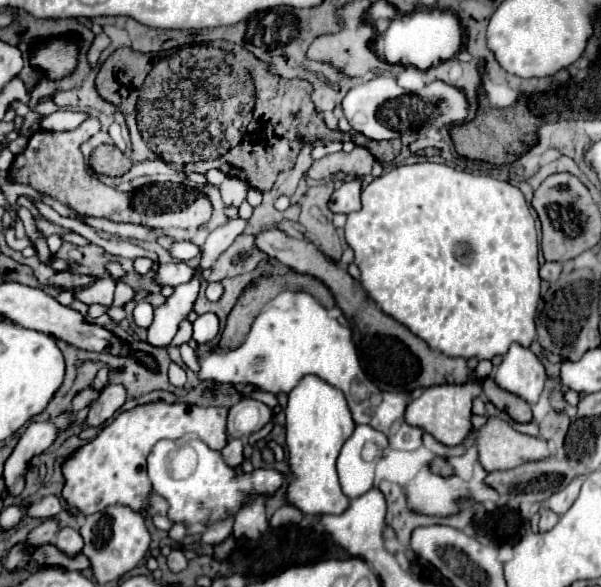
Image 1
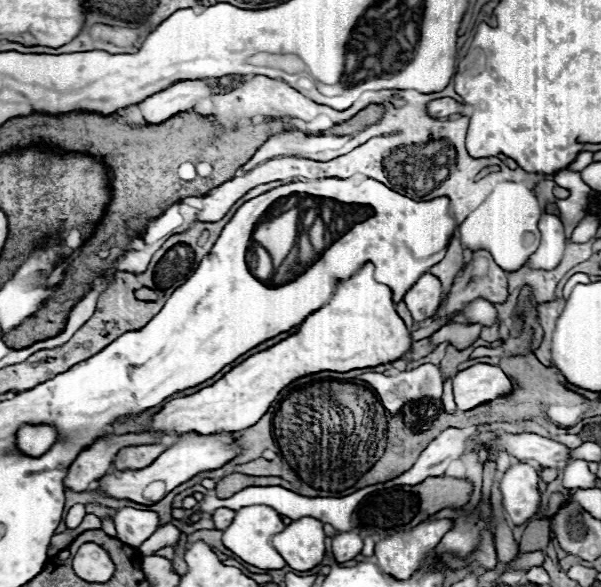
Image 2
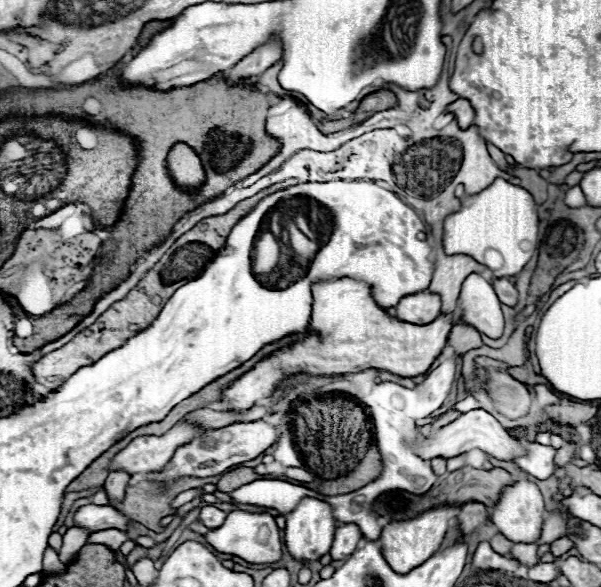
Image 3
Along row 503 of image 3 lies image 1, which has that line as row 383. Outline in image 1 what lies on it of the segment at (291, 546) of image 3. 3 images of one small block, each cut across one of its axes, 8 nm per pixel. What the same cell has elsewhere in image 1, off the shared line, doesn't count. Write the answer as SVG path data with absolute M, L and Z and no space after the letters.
M306 376L288 394L286 406L286 446L288 446L288 468L294 480L290 480L284 494L290 506L296 506L302 514L342 514L348 510L350 500L342 494L336 474L336 458L346 438L354 432L354 420L346 398L334 386L322 382L316 376Z

